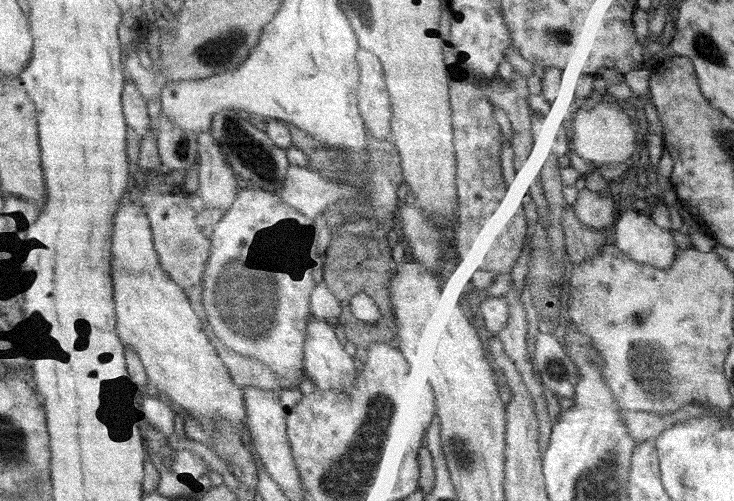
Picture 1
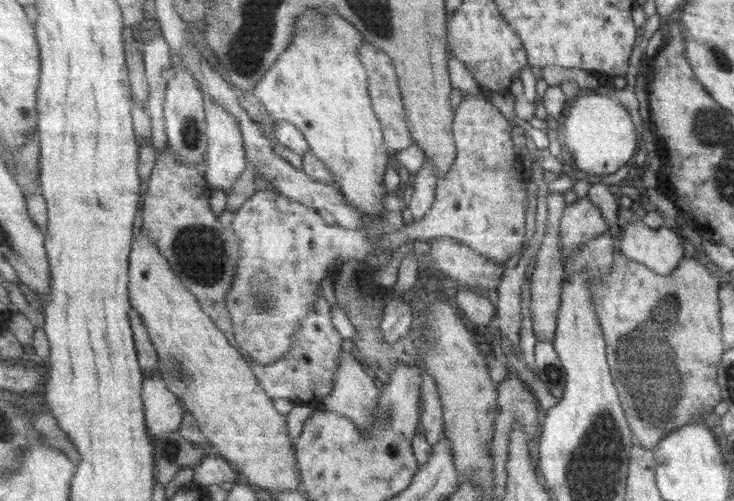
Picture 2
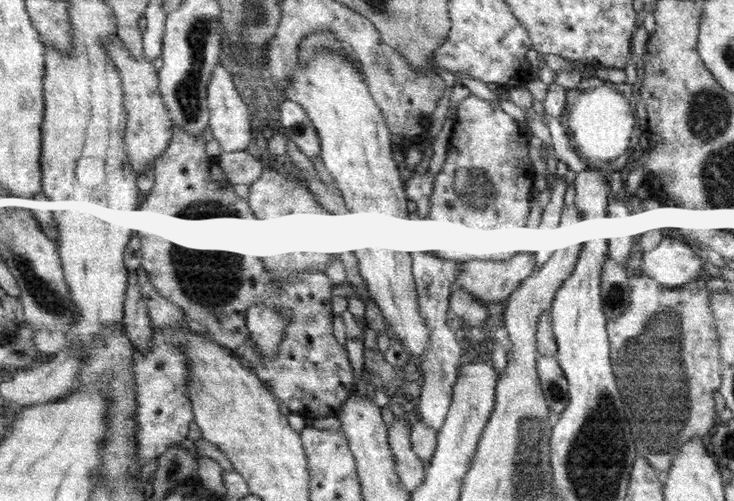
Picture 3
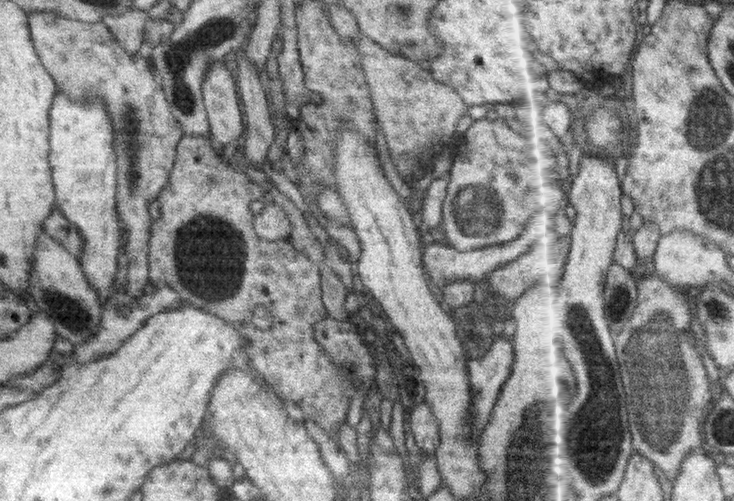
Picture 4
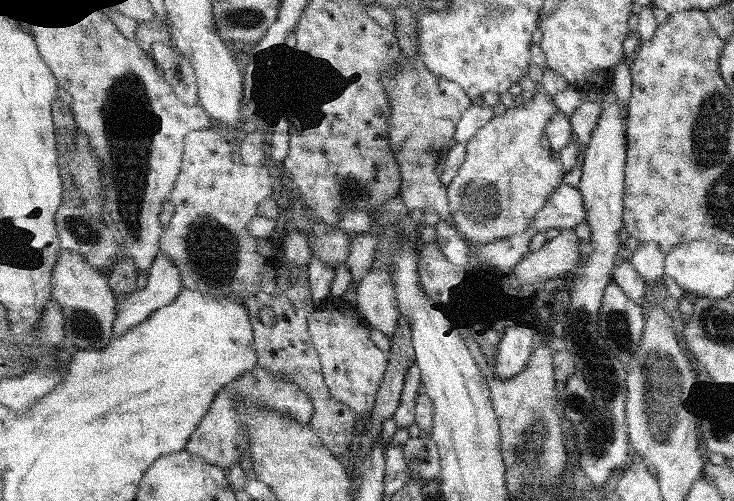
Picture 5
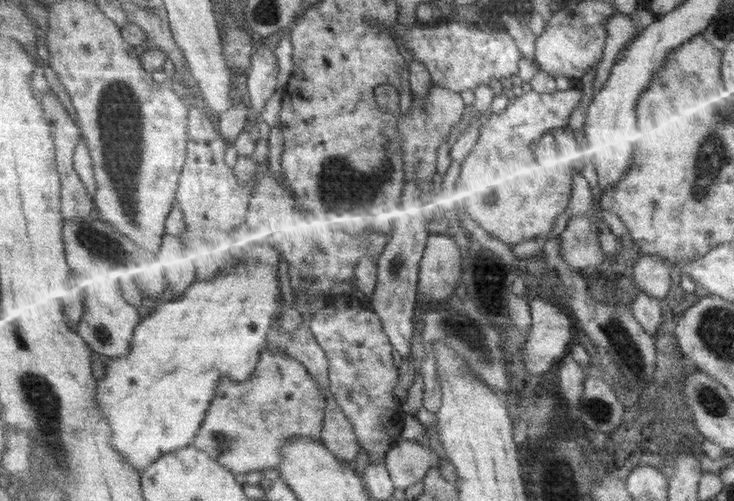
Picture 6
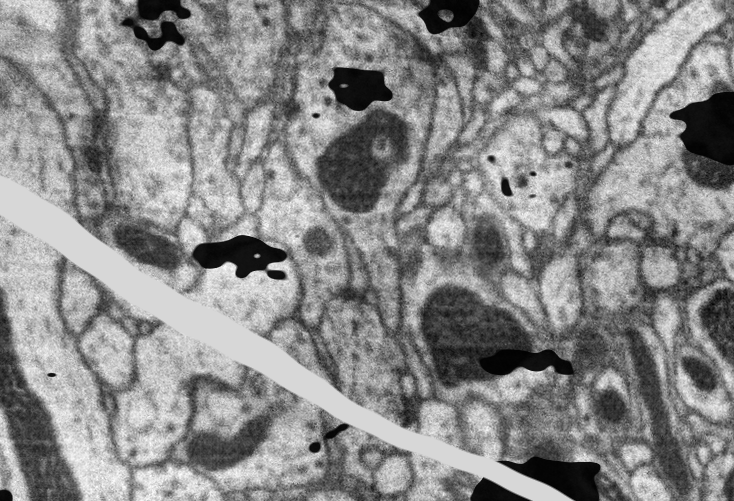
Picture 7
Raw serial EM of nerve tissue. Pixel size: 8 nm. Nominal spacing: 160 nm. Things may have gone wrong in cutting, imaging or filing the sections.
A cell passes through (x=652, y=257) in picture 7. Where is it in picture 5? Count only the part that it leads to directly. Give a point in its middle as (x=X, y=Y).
(x=648, y=261)

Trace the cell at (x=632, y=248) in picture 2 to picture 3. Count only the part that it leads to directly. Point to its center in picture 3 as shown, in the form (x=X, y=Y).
(x=671, y=264)

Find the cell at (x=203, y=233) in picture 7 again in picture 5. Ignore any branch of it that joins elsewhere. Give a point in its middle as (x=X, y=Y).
(x=165, y=284)

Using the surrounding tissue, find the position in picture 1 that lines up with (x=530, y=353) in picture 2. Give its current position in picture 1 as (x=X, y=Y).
(x=538, y=356)

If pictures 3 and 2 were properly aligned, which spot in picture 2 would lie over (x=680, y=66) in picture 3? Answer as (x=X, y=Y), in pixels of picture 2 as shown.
(x=680, y=78)

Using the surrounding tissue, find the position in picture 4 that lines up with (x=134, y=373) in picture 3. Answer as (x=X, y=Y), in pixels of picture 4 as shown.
(x=135, y=369)

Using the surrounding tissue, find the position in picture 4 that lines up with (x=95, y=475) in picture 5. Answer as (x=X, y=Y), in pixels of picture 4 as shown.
(x=96, y=480)

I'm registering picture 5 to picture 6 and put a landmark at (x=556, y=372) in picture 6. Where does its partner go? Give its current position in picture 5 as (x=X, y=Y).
(x=551, y=373)

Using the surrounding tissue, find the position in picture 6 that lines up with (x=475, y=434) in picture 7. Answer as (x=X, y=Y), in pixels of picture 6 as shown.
(x=476, y=441)

